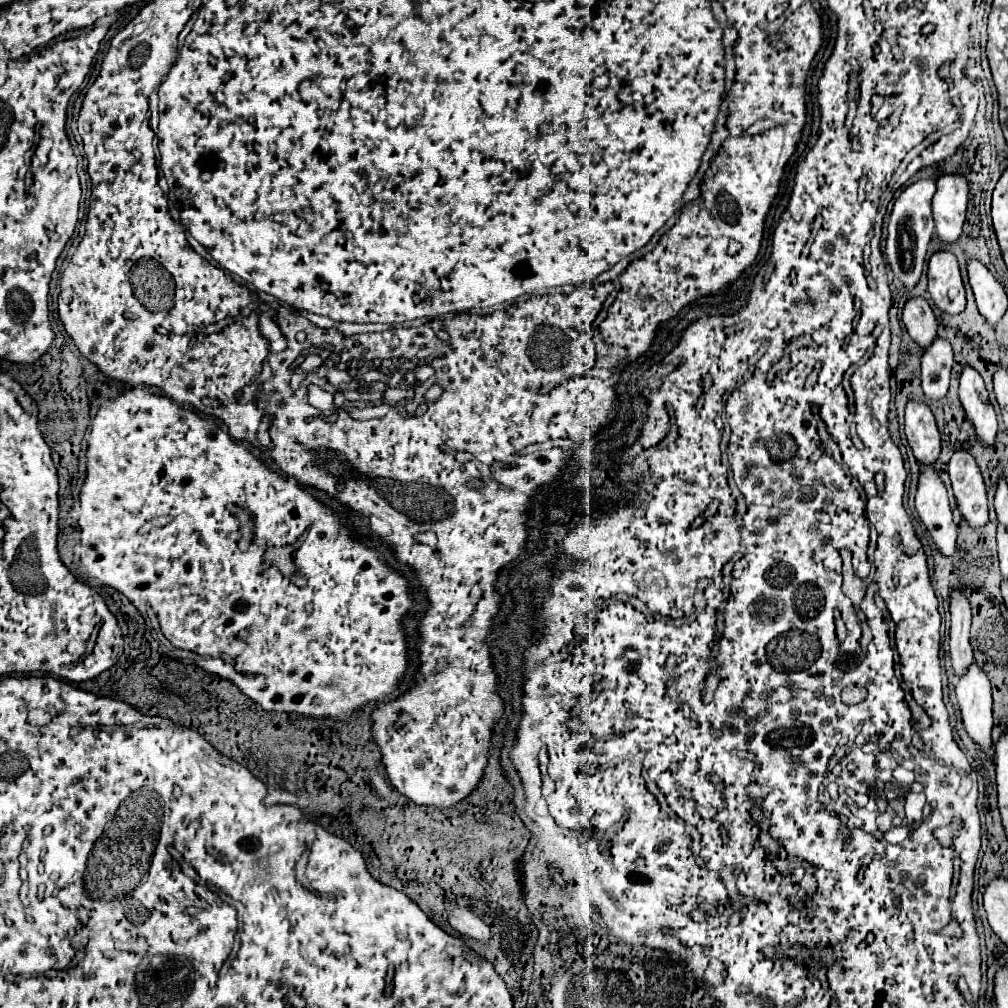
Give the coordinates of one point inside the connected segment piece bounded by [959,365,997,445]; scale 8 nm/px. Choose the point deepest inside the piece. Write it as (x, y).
(972, 392)

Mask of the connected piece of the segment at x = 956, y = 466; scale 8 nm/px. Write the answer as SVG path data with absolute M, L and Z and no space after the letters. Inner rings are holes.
M957 449L949 461L949 477L963 519L971 527L987 523L987 489L983 475L967 449Z

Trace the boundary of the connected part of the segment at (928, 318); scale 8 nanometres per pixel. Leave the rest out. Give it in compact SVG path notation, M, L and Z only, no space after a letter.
M923 297L907 299L907 303L903 307L903 323L905 323L909 335L913 337L913 341L917 341L921 347L929 347L931 339L935 339L935 335L937 335L935 313L933 313L931 305L927 303L927 299L923 299Z

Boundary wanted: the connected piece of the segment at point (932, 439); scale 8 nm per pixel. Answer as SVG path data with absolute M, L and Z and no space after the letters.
M915 399L907 401L905 407L905 435L913 449L913 455L921 463L935 463L941 451L941 439L931 409Z

